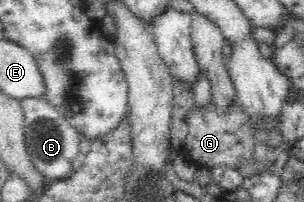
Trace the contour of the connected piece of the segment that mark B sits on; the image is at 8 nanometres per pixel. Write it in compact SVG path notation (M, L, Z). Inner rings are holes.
M28 97L19 100L22 108L27 155L36 170L48 181L65 179L74 170L72 162L79 153L80 135L75 127L43 98Z

